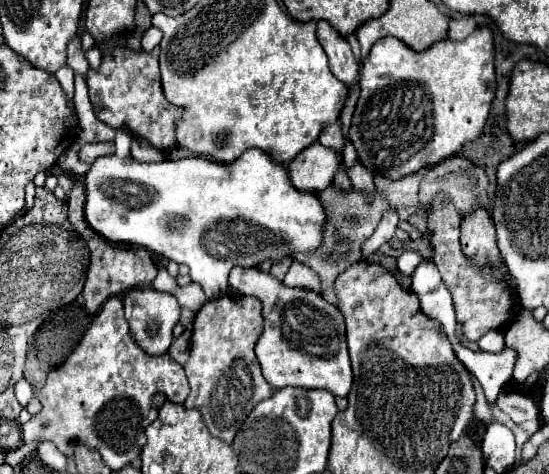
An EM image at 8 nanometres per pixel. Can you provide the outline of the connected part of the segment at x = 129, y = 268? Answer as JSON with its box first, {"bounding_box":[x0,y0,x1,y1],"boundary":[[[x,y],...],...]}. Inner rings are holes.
{"bounding_box":[68,183,158,315],"boundary":[[[80,183],[74,185],[74,189],[68,193],[68,219],[72,223],[72,227],[84,237],[84,241],[88,243],[88,249],[92,253],[90,257],[90,269],[86,275],[86,285],[84,285],[84,301],[86,301],[86,309],[94,315],[102,303],[110,297],[120,297],[120,293],[126,293],[134,287],[146,287],[154,281],[158,269],[152,263],[150,251],[142,249],[142,247],[110,247],[112,243],[108,243],[102,235],[96,235],[96,231],[92,231],[92,227],[88,227],[88,221],[84,217],[84,203],[86,203],[86,195],[84,195],[84,187]]]}

